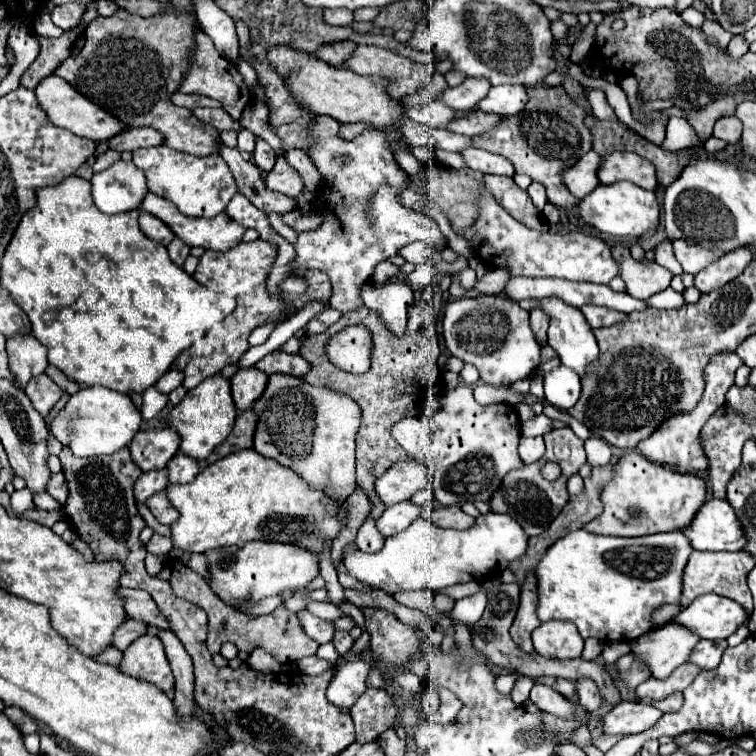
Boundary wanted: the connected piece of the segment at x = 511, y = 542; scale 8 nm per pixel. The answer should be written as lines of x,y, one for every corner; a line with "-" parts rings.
486,513
476,517
476,525
466,531
436,527
430,519
420,517
408,529
386,539
382,551
368,555
352,551
344,557
348,573
390,595
396,591
430,589
438,591
456,583
480,581
482,577
498,577
514,559
522,557
528,547
528,535
510,519
510,515

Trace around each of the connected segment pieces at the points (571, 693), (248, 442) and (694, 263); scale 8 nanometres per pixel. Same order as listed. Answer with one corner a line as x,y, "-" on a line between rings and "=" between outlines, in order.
540,677
540,679
536,679
536,683
550,685
552,689
556,689
560,695
564,695
564,697
570,699
570,701
576,701
576,699
578,699
578,695
576,695
576,683
574,683
574,681
556,679
556,677
=
252,409
240,413
236,417
236,423
234,423
234,429
232,433
228,435
228,439
222,443
222,447
218,445
212,455
206,459
206,463
216,463
220,457
226,457
230,453
236,453
240,449
250,449
252,447
252,441
254,441
254,423
256,423
256,413
=
682,239
674,241
674,253
676,253
676,259
680,261
680,265
684,267
684,273
692,273
692,275
696,275
706,265
710,265
712,261
716,261
724,255
722,251
710,251
710,249
698,247
698,245
688,245

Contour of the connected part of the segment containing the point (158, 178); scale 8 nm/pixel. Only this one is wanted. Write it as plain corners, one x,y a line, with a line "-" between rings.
166,145
160,147
144,147
134,151
134,165
146,173
148,187
154,195
172,201
182,215
188,217
214,217
222,213
228,201
234,197
236,183
220,155
194,157
188,153
178,153

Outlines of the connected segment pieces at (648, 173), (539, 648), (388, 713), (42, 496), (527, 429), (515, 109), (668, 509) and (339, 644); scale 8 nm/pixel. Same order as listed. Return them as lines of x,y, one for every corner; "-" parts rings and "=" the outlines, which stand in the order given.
614,151
602,159
598,169
600,183
610,185
614,181
630,181
642,189
654,191
658,187
654,165
636,153
=
548,621
532,633
534,651
548,659
576,659
582,655
584,639
578,635
574,623
=
370,687
370,691
360,695
360,699
350,707
350,715
356,725
356,741
368,743
394,727
398,707
390,693
=
40,491
38,495
34,495
34,505
36,505
38,509
46,509
46,511
54,511
54,509
60,509
60,507
62,507
62,505
56,503
46,491
=
538,415
526,423
522,423
522,435
524,437
536,437
536,435
546,435
550,433
552,429
558,429
558,427
564,427
562,421
552,421
548,419
546,415
=
492,87
488,97
482,99
476,109
484,109
498,115
518,115
528,103
528,93
524,87
=
626,451
614,465
614,475
602,491
604,511
584,529
598,535
644,537
666,531
682,531
706,501
706,481
698,473
680,473
674,467
648,461
642,453
=
336,631
332,641
334,641
334,645
336,645
336,649
338,649
340,655
346,655
352,649
352,645
354,645
354,639
346,631

